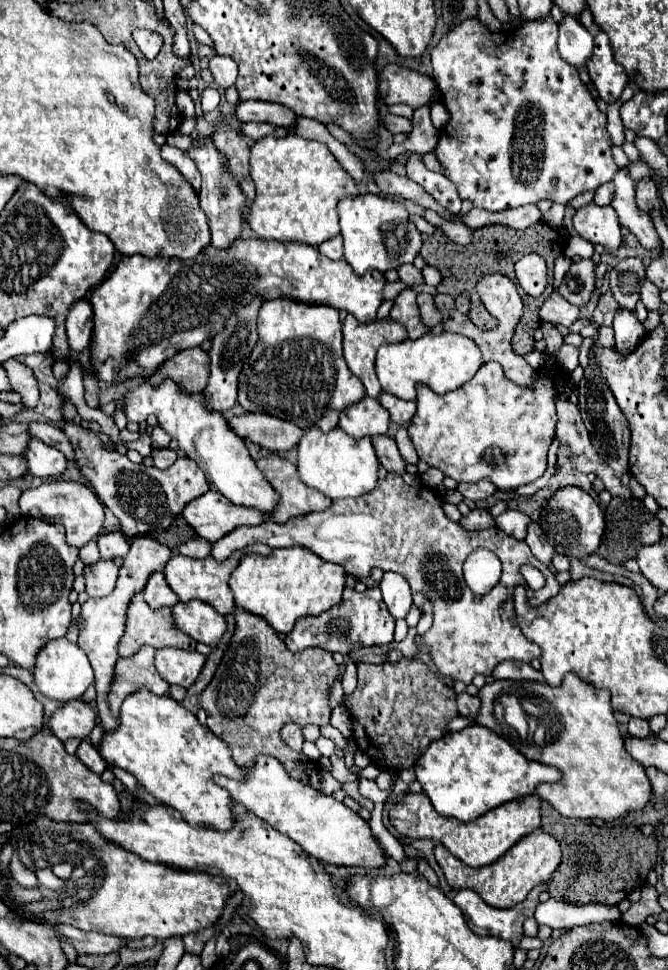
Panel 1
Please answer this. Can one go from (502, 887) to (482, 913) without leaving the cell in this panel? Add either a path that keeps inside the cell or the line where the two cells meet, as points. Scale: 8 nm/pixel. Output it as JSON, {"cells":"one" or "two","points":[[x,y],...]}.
{"cells":"two","points":[[457,891],[462,889],[474,890],[493,908],[507,909],[523,902],[535,886],[548,883]]}

